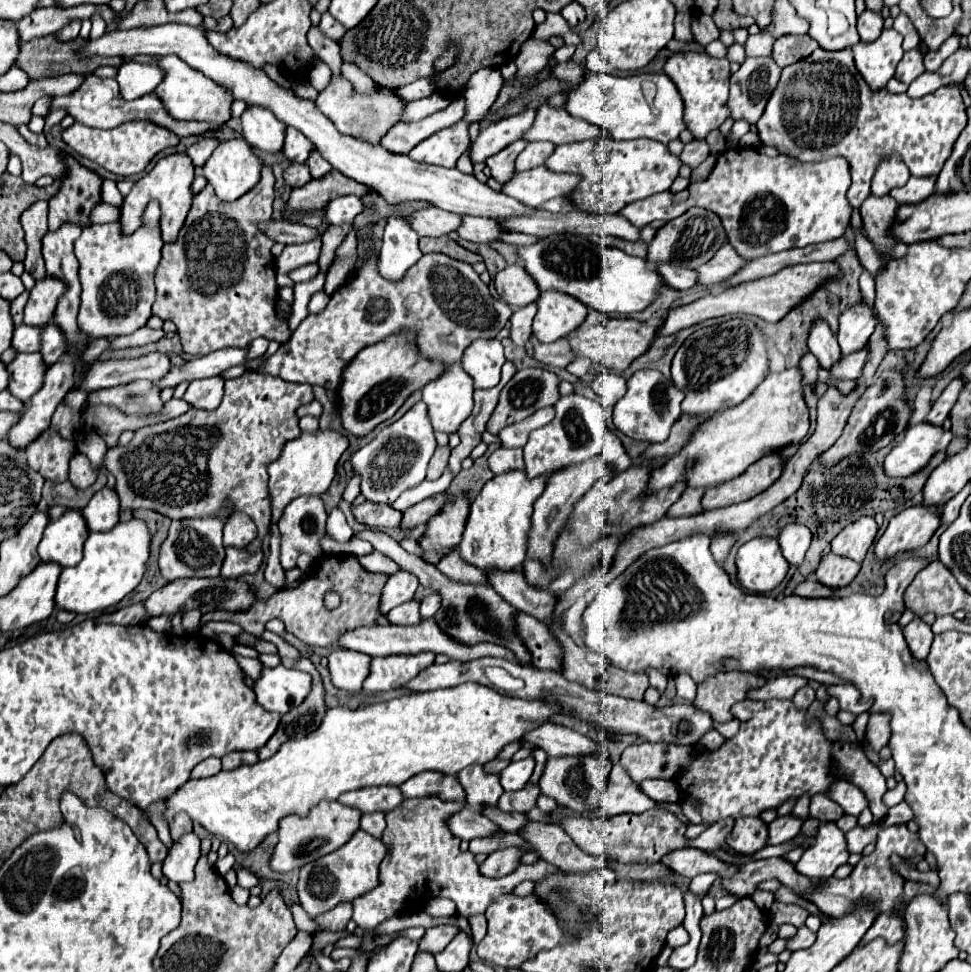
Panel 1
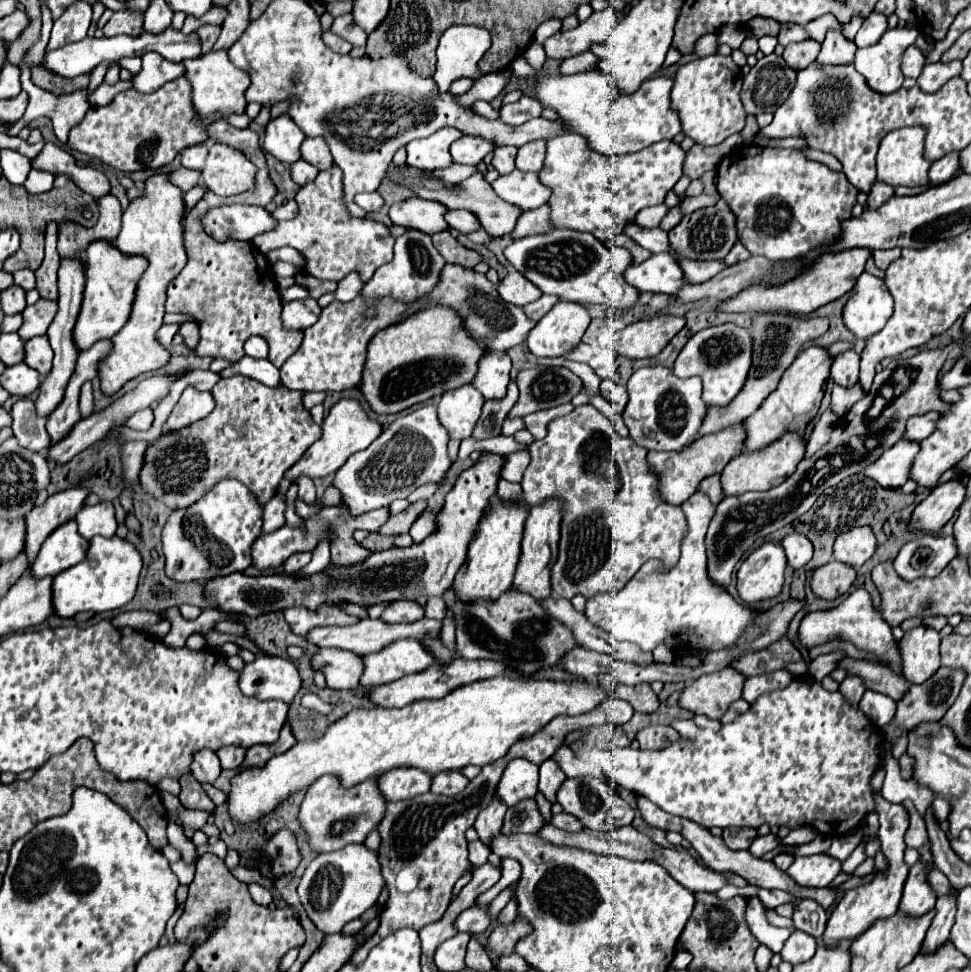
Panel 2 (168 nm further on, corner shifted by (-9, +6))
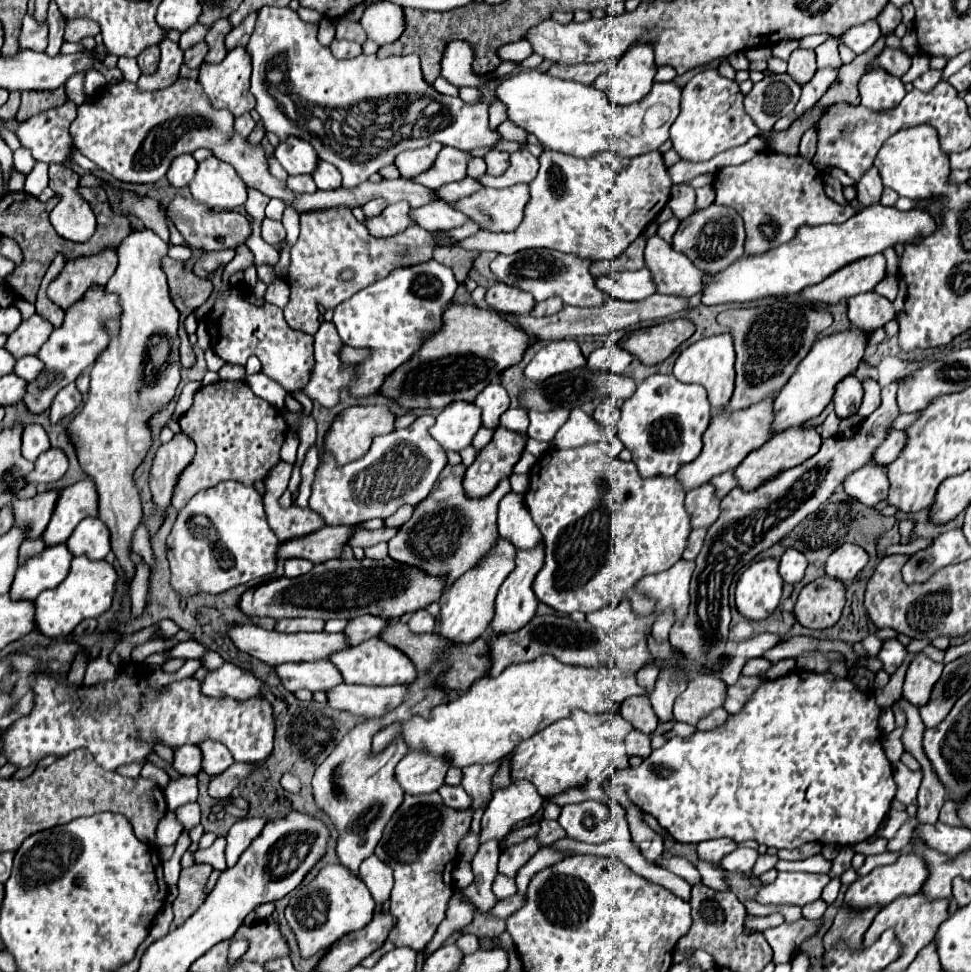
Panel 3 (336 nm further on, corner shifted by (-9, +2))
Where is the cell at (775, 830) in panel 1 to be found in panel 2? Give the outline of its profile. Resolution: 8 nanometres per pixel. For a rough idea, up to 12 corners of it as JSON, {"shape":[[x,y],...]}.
{"shape":[[768,833],[754,839],[750,851],[754,857],[776,849],[782,839]]}

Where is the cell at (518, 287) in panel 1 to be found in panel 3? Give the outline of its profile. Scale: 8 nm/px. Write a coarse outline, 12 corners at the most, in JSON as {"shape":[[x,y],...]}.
{"shape":[[488,287],[490,309],[508,315],[528,315],[534,297],[528,291]]}

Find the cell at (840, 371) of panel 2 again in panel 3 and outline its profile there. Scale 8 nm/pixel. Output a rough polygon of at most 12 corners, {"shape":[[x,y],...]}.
{"shape":[[850,375],[838,383],[834,411],[854,415],[862,403],[862,383]]}

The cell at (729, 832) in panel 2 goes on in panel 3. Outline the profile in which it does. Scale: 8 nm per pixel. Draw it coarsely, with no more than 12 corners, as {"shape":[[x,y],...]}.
{"shape":[[712,839],[696,845],[698,859],[720,863],[738,845],[732,839]]}

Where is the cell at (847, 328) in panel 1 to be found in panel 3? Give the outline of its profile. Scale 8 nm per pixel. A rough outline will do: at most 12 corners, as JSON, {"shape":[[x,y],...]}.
{"shape":[[878,293],[848,299],[848,319],[870,333],[894,319]]}

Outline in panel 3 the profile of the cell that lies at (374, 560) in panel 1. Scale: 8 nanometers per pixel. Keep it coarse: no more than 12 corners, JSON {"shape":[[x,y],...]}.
{"shape":[[322,527],[284,543],[280,559],[322,563],[338,557],[352,527]]}

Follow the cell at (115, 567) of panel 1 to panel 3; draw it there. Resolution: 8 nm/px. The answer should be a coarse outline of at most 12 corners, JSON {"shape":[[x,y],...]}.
{"shape":[[74,559],[56,589],[34,599],[36,629],[70,635],[112,605],[118,573]]}

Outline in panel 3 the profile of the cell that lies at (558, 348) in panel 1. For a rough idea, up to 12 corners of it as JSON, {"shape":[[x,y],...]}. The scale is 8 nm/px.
{"shape":[[614,343],[590,353],[588,367],[622,373],[634,357]]}

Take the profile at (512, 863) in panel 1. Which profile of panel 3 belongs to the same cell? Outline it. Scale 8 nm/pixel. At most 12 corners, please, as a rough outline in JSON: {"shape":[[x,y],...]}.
{"shape":[[458,895],[450,899],[446,919],[438,927],[426,953],[436,951],[472,921],[470,903]]}

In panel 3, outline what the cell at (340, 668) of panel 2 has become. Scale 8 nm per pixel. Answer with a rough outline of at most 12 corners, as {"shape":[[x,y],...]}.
{"shape":[[330,661],[276,665],[286,691],[328,691],[342,683]]}

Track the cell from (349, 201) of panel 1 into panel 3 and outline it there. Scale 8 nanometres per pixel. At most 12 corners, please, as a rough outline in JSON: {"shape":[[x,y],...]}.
{"shape":[[372,199],[366,203],[364,215],[378,215],[388,203],[384,199]]}

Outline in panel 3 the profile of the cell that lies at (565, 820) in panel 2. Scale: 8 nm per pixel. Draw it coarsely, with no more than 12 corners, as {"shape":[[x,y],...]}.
{"shape":[[542,819],[534,837],[540,847],[564,839],[558,821]]}

